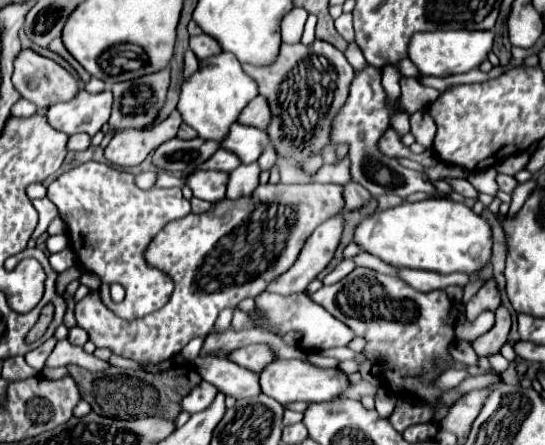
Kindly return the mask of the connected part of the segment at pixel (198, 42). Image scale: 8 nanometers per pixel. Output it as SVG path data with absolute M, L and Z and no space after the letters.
M201 33L197 37L191 37L191 45L189 47L197 55L199 61L203 61L203 59L207 59L207 57L211 57L211 55L221 51L219 43L215 39L211 39L209 35L205 35L205 33Z

